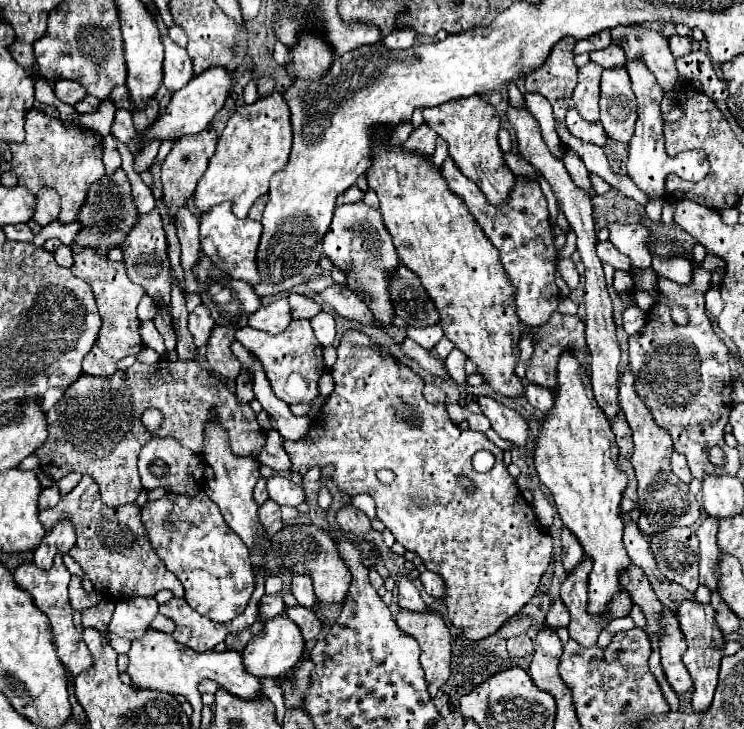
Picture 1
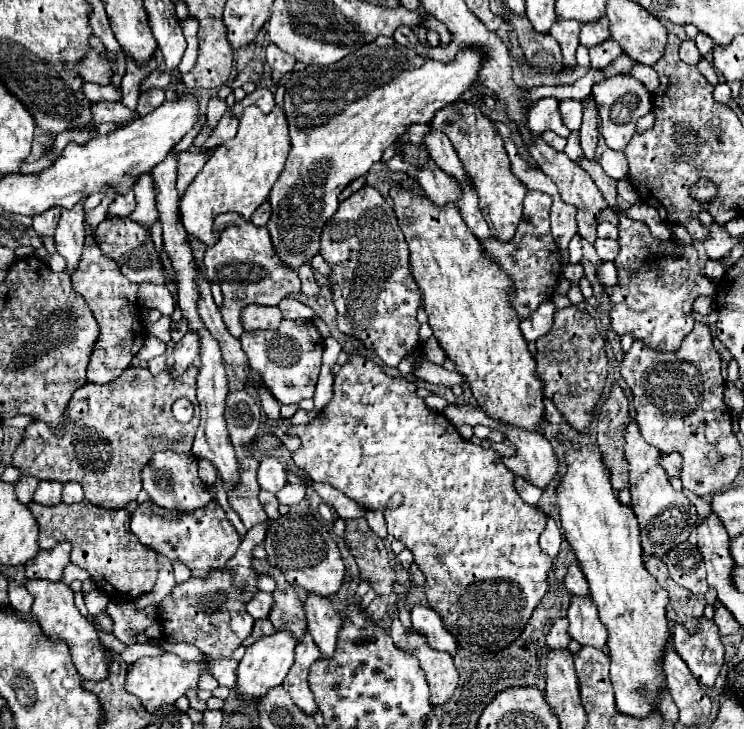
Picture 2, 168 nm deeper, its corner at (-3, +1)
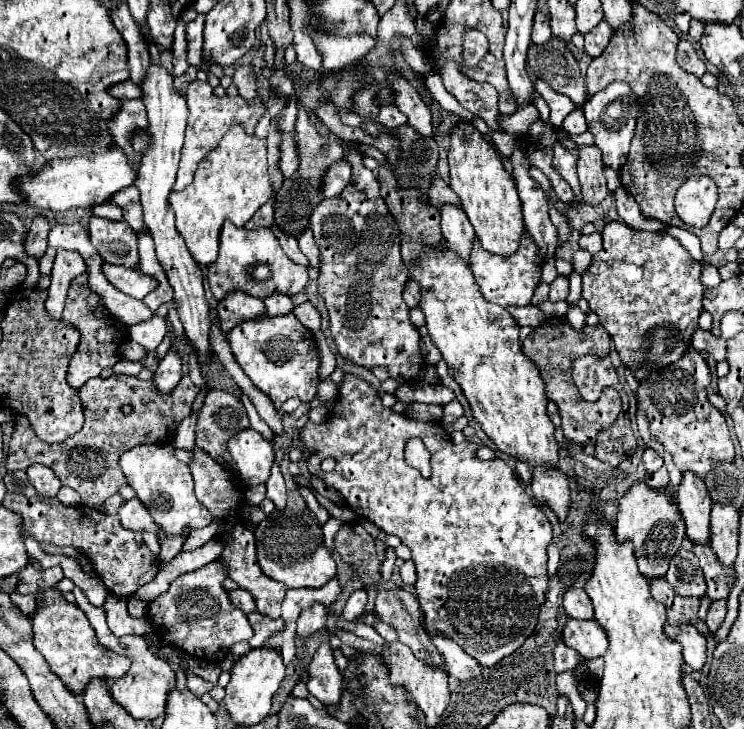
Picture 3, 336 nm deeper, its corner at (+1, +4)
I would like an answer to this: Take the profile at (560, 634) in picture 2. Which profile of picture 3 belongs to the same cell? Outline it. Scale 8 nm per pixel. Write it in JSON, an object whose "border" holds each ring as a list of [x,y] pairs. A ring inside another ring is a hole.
{"border":[[[558,641],[556,649],[554,649],[554,669],[556,669],[556,673],[574,671],[578,663],[580,663],[580,655],[574,649],[568,649],[562,641]]]}

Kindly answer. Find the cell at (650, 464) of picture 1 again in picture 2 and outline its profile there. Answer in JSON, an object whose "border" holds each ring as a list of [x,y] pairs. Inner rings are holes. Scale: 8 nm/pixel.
{"border":[[[630,418],[626,432],[626,458],[630,462],[630,494],[632,494],[632,510],[638,518],[640,524],[640,540],[642,540],[642,550],[646,554],[658,556],[664,560],[666,552],[688,540],[690,532],[696,528],[698,524],[698,514],[694,504],[688,500],[688,496],[684,492],[678,492],[672,488],[664,468],[660,468],[660,456],[662,452],[658,448],[652,448],[652,444],[648,444],[646,440],[642,440],[640,436],[640,426],[636,422],[636,418]]]}

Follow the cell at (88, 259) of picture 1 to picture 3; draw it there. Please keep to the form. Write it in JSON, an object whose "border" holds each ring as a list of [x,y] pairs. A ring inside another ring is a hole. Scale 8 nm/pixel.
{"border":[[[82,273],[80,277],[76,277],[72,281],[72,285],[68,289],[68,301],[66,301],[66,307],[62,313],[62,321],[80,331],[80,343],[78,343],[76,353],[72,355],[68,375],[66,375],[66,381],[72,389],[80,389],[88,379],[98,377],[102,369],[114,367],[114,363],[118,363],[116,351],[128,339],[128,333],[118,331],[116,325],[112,323],[112,319],[96,319],[90,311],[90,307],[94,307],[94,305],[100,305],[100,297],[94,291],[90,291],[90,287],[88,287],[88,273]]]}

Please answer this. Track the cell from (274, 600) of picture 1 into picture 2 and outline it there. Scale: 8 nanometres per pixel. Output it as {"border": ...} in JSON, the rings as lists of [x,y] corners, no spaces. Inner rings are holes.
{"border":[[[256,592],[256,596],[246,604],[246,610],[254,620],[268,618],[268,612],[272,610],[272,594],[268,592]]]}

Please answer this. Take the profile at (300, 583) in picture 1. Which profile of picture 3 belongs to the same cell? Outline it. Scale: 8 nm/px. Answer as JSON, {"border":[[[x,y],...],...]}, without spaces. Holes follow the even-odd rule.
{"border":[[[328,643],[320,645],[308,667],[308,673],[310,677],[306,685],[310,695],[320,699],[324,709],[328,709],[330,705],[338,705],[342,693],[342,675],[334,663],[334,655]]]}

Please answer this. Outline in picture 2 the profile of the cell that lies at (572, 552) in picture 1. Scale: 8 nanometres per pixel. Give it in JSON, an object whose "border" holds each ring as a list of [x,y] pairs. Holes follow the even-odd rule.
{"border":[[[576,560],[570,562],[568,574],[564,578],[564,584],[566,584],[570,594],[576,594],[576,596],[586,596],[588,594],[588,582],[586,582],[586,578],[584,578],[584,574],[582,574],[582,570],[580,570]]]}

